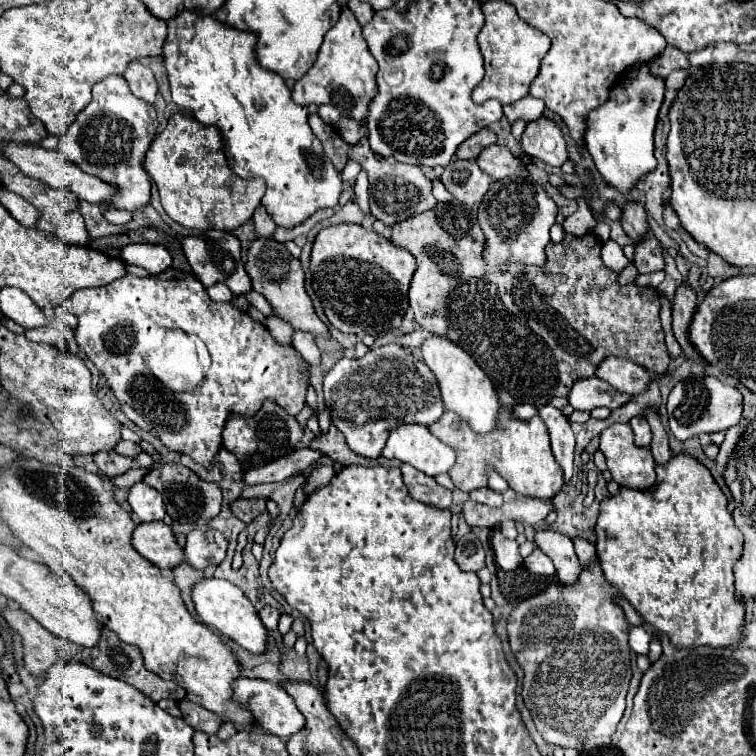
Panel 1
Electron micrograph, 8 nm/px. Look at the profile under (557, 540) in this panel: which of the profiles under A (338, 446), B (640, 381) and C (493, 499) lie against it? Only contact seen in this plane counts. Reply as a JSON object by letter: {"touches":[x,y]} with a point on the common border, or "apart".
{"A":"apart","B":"apart","C":"apart"}

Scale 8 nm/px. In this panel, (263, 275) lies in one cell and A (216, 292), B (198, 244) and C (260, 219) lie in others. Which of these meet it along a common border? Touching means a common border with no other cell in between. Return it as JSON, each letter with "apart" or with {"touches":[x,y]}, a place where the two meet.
{"A":"apart","B":{"touches":[247,276]},"C":{"touches":[264,236]}}

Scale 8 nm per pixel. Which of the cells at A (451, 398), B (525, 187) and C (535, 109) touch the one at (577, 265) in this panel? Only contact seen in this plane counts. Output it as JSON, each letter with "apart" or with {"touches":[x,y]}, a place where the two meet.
{"A":{"touches":[475,362]},"B":{"touches":[508,264]},"C":"apart"}

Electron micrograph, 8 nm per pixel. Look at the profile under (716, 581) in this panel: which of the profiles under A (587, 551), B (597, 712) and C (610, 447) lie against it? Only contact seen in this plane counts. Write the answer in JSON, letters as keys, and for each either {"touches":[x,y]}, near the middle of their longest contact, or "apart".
{"A":{"touches":[595,550]},"B":{"touches":[605,578]},"C":{"touches":[640,488]}}

